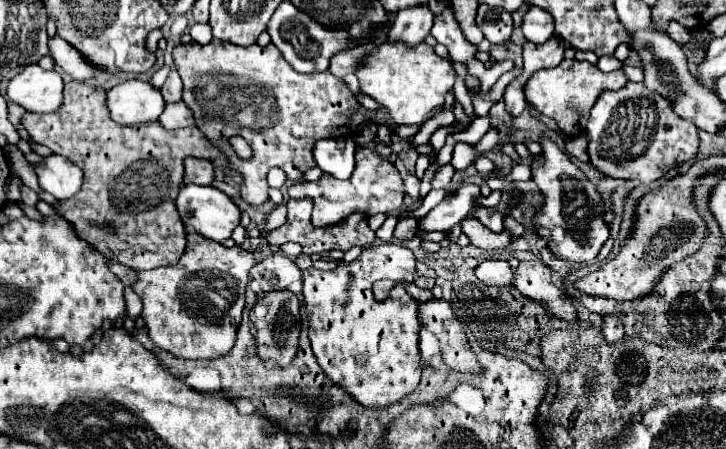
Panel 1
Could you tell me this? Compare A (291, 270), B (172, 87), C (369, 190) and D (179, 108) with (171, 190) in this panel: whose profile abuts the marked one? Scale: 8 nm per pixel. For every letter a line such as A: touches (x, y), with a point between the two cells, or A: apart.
A: apart
B: apart
C: apart
D: touches (173, 129)

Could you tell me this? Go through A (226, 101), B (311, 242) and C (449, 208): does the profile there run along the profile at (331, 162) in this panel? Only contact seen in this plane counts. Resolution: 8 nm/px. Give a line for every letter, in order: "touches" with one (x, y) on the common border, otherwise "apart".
A: touches (324, 138)
B: apart
C: apart

